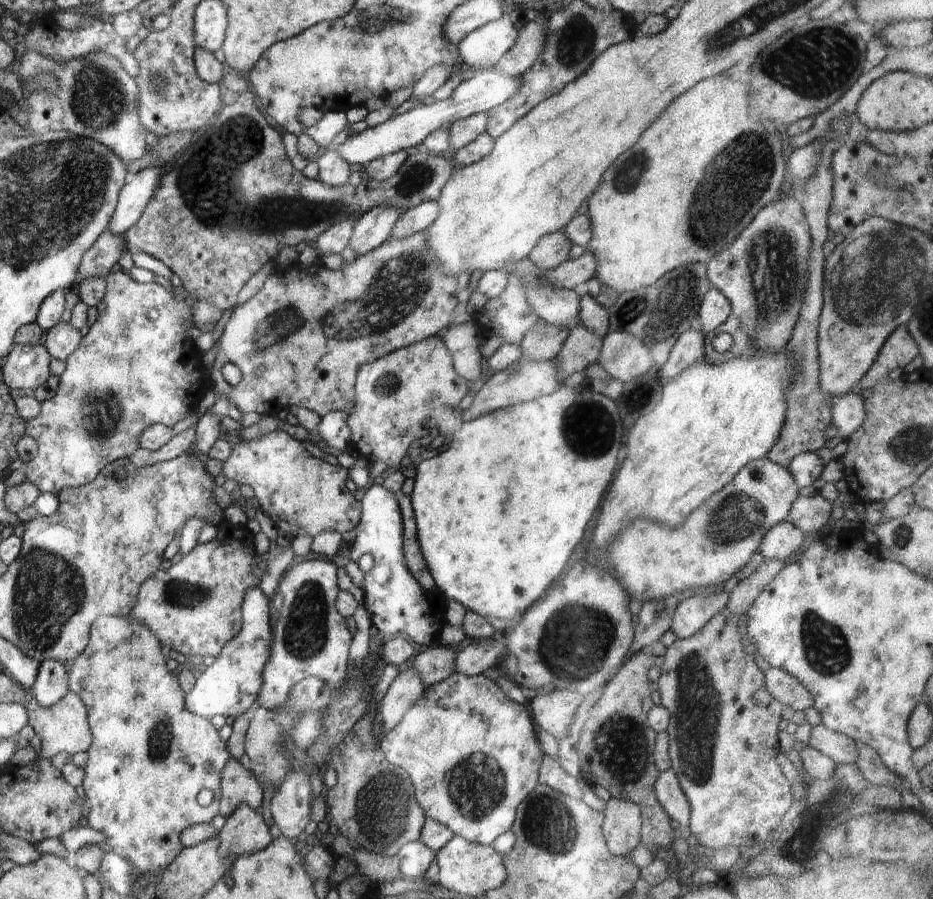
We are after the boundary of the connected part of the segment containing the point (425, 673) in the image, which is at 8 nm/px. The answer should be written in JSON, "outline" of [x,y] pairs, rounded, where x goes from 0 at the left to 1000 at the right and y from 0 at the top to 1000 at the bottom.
{"outline":[[[466,715],[465,720],[458,722],[444,730],[441,737],[450,746],[457,763],[462,764],[488,747],[491,721]]]}

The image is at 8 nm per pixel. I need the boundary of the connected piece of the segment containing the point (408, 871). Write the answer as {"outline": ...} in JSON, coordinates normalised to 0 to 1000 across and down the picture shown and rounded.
{"outline":[[[450,934],[448,937],[439,937],[439,939],[432,939],[426,948],[429,956],[430,972],[449,982],[456,980],[454,973],[459,966],[463,963],[467,949],[458,939],[452,939]]]}

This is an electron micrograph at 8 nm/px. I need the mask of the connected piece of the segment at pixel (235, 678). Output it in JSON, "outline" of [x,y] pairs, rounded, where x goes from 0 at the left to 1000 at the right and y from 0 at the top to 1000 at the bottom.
{"outline":[[[268,654],[263,659],[258,674],[260,693],[257,703],[240,716],[238,725],[233,731],[223,735],[221,745],[209,754],[208,765],[198,771],[198,786],[206,794],[222,800],[226,800],[230,794],[237,794],[240,799],[253,799],[275,783],[282,760],[282,743],[290,729],[293,716],[287,672],[289,665],[283,662],[279,654]]]}

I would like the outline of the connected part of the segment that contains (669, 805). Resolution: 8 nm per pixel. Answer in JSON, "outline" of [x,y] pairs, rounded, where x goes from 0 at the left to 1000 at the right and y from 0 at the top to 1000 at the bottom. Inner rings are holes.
{"outline":[[[720,854],[707,859],[702,868],[701,878],[704,891],[716,908],[725,912],[733,923],[738,924],[740,893]]]}

